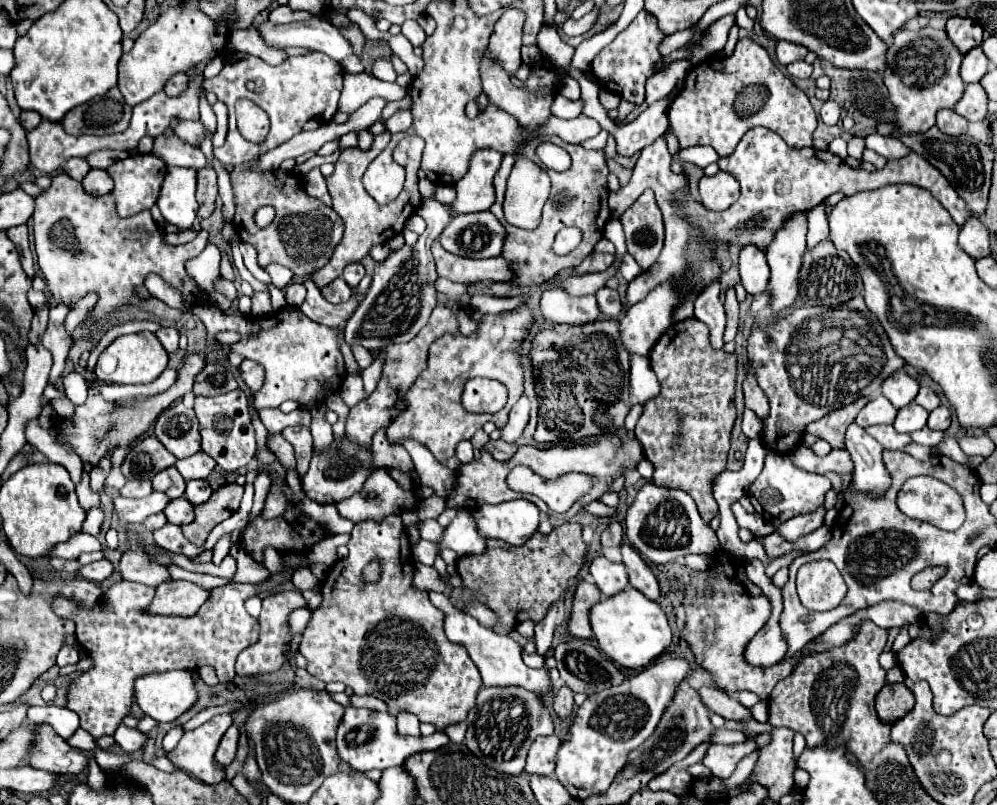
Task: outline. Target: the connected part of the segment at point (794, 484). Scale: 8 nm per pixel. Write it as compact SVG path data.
M771 451L765 457L765 467L761 475L749 487L749 499L757 513L769 513L771 517L779 517L779 521L785 521L797 513L809 513L817 509L817 505L823 503L825 493L829 489L831 489L831 481L825 475L801 471L789 461L787 455Z

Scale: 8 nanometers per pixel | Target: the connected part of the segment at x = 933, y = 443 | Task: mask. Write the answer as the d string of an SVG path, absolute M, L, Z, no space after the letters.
M929 427L925 429L919 429L911 435L911 439L917 443L917 445L925 445L925 447L937 447L943 439L943 433L941 431L931 431Z

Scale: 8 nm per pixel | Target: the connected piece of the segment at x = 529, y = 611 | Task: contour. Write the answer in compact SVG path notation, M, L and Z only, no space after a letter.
M565 523L555 527L549 535L537 531L521 547L509 545L501 539L489 539L489 553L481 557L461 557L457 561L457 571L465 589L453 589L451 597L457 607L471 601L489 605L501 619L501 627L497 631L509 633L525 619L533 619L535 623L543 619L547 609L567 591L569 579L579 573L585 553L587 549L581 539L579 523Z

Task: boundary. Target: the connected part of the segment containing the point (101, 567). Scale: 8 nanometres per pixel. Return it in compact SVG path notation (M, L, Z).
M101 559L101 561L93 561L89 565L83 565L77 575L83 577L83 579L89 579L89 581L103 581L107 579L111 573L113 573L113 565L107 561L107 559Z

